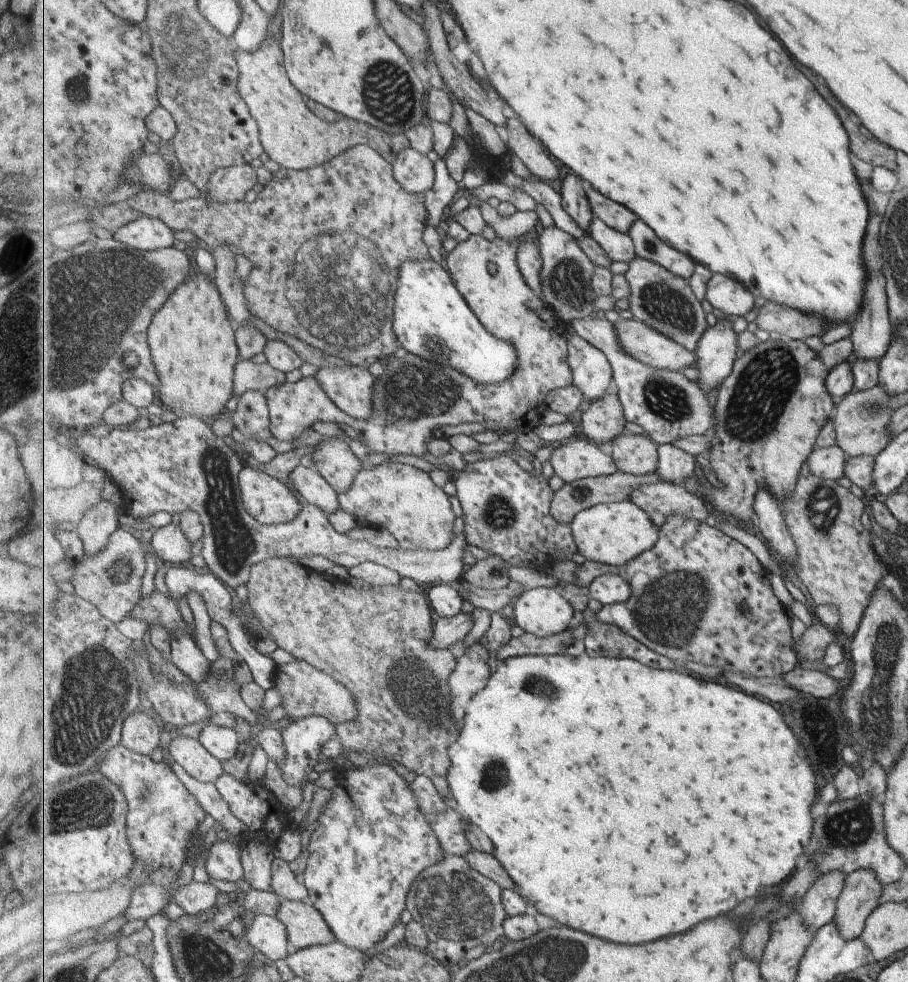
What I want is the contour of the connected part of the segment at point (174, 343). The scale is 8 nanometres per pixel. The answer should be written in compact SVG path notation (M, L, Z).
M200 271L183 282L157 312L148 330L148 341L161 377L157 391L163 409L171 410L178 418L197 416L205 422L223 412L235 390L233 383L239 362L235 328L229 317L216 281Z

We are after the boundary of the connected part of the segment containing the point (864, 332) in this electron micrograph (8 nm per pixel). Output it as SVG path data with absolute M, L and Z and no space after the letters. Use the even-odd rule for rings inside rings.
M861 180L861 194L865 194L865 206L869 210L869 218L867 218L867 236L865 236L865 266L867 266L867 272L869 276L865 278L867 284L864 284L863 304L861 304L861 310L857 312L857 316L853 318L851 322L851 334L850 342L853 354L856 358L861 360L879 360L887 350L889 342L892 338L891 324L889 322L887 314L887 294L885 292L885 278L881 276L879 272L879 266L881 262L877 260L875 256L875 250L877 250L877 240L875 240L875 232L881 224L882 217L877 215L873 207L870 204L868 198L869 191L871 189L868 180Z

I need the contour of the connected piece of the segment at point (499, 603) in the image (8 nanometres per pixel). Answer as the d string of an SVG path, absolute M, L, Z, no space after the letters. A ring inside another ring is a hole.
M462 578L456 583L459 594L463 600L470 601L475 607L485 608L489 611L501 611L505 606L510 605L511 598L519 597L528 589L521 582L511 581L505 588L497 590L479 589Z

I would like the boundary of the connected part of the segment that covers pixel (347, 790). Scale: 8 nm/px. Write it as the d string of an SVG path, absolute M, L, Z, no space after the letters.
M372 760L369 766L357 767L355 765L349 768L349 770L341 770L338 768L336 771L337 785L330 790L331 798L329 798L325 806L322 806L320 816L307 836L309 842L307 846L309 856L307 858L305 871L303 872L304 884L308 890L309 901L324 915L325 920L327 920L329 924L329 928L331 928L333 934L337 936L337 941L343 942L343 944L349 946L349 948L357 948L359 950L372 952L375 944L381 942L381 940L387 936L387 932L393 930L395 925L399 923L401 912L407 908L409 892L413 890L413 884L417 882L417 878L421 876L424 870L439 864L439 862L443 862L443 859L447 856L445 855L445 850L441 848L441 842L437 840L437 834L435 834L433 826L425 820L423 812L419 809L415 794L413 794L413 790L409 788L411 782L407 783L402 775L397 774L397 772L393 770L390 764L382 763L379 760Z

